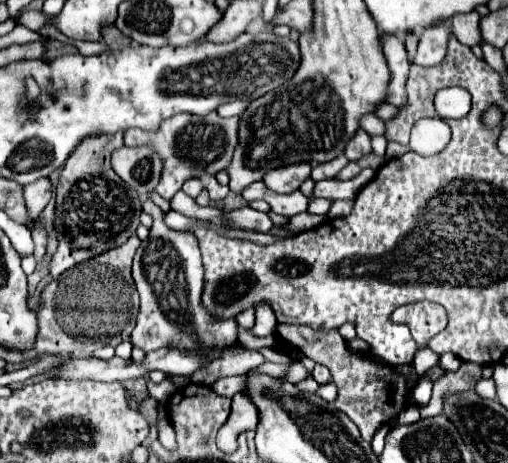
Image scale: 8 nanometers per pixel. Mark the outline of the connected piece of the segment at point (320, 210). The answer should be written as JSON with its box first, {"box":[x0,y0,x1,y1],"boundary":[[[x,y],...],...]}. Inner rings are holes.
{"box":[307,199,333,215],"boundary":[[[313,199],[309,203],[307,212],[315,215],[327,215],[332,204],[333,202],[328,199]]]}

